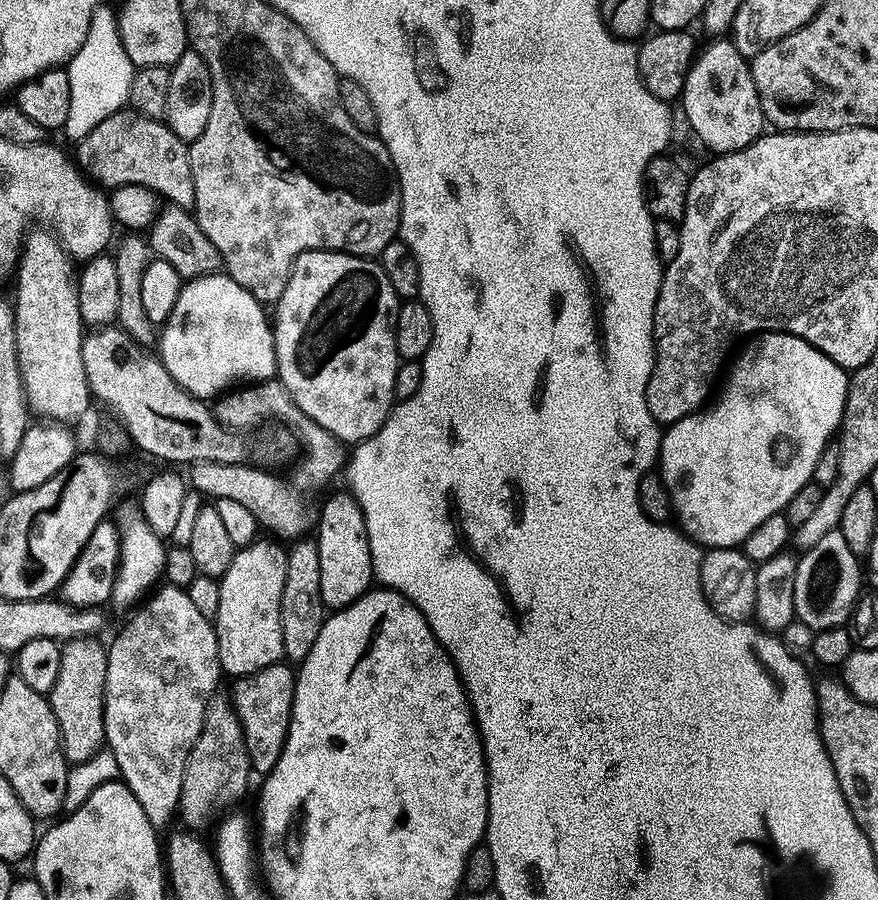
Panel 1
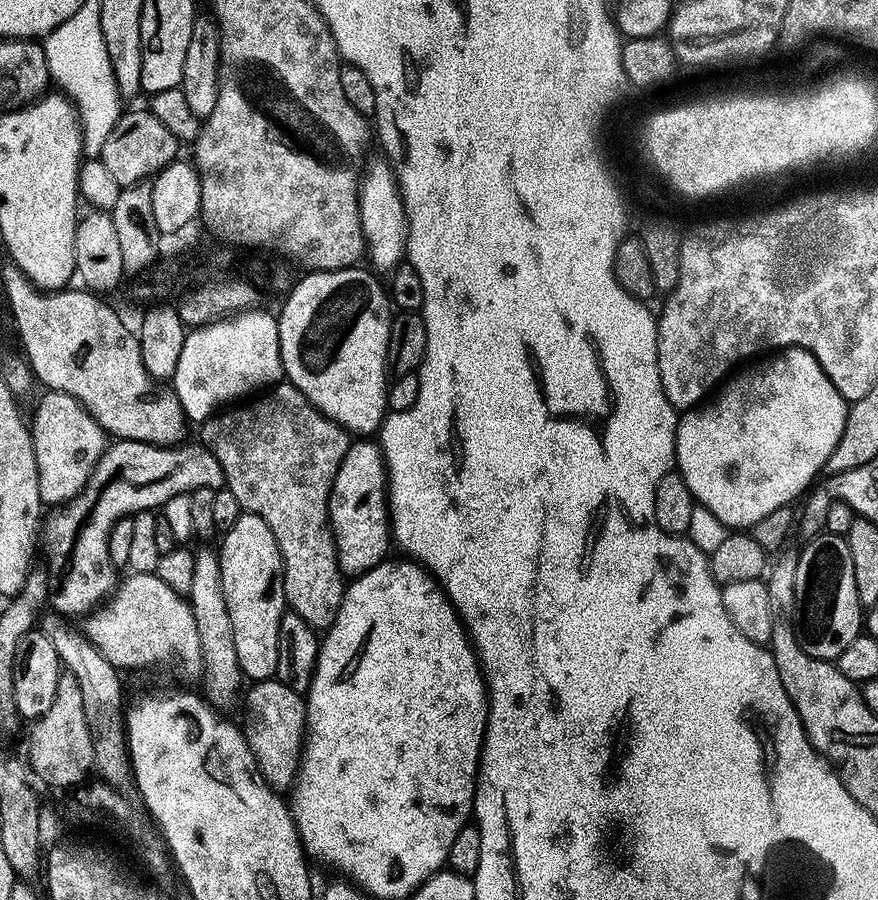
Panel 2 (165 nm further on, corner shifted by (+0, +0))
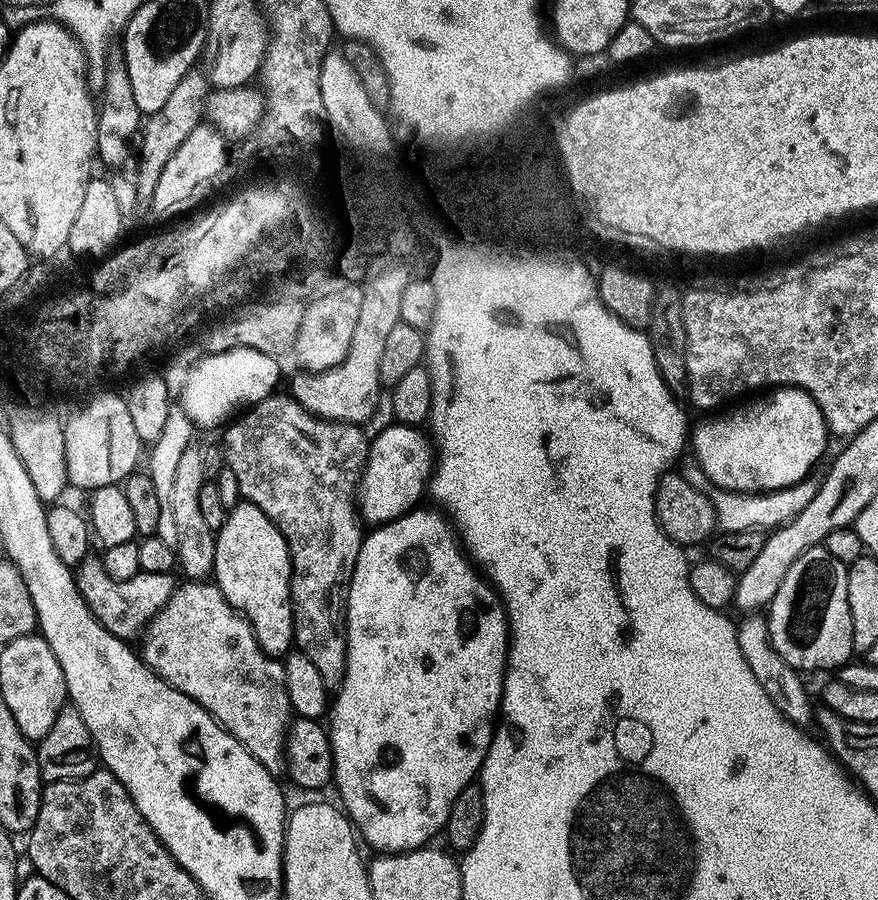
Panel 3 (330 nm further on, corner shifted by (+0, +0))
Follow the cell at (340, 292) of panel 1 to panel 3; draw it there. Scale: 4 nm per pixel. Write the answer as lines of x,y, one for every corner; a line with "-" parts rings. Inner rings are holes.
347,286
334,294
311,301
305,307
294,349
294,357
303,371
325,372
344,361
354,338
354,326
358,326
358,314
362,314
363,297
363,287

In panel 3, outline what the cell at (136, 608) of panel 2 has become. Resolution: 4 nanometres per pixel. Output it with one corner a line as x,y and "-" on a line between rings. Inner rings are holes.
190,580
177,586
172,592
172,597
166,602
166,606
162,606
162,610
158,610
158,614
144,629
142,633
143,640
144,652
142,651
142,659
151,672
156,673
161,680
166,681
170,686
174,686
174,690
178,690
182,694
186,694
194,702
198,702
198,706
206,709
215,718
216,723
221,724
231,736
238,738
238,742
242,742
242,746
246,746
246,750
250,750
250,754
254,754
254,758
258,758
258,762
262,762
262,766
266,766
269,772
276,774
279,773
279,768
281,771
285,767
284,737
288,735
288,725
293,719
294,713
284,686
283,663
279,659
267,656
260,649
248,621
235,608
230,606
230,602
226,602
226,598
220,593
220,587
215,582

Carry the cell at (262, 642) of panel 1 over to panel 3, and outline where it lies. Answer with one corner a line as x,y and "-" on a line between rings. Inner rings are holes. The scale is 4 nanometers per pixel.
240,502
225,515
224,525
215,533
216,553
214,554
214,582
220,587
220,593
230,602
252,628
252,633
260,649
267,656
283,658
288,655
294,644
294,625
292,623
292,595
290,578
292,577
292,559
288,553
288,544
284,535
258,510
258,506

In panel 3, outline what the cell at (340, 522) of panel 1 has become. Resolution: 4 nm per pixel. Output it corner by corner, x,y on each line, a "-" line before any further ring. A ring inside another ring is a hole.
389,423
389,428
381,430
377,436
371,437
368,445
368,457
364,463
364,473
360,476
360,485
356,487
356,506
361,521
368,526
388,524
391,520
397,520
399,516
405,516
417,507
416,504
423,496
432,479
434,467
434,445
427,435
420,433
419,427
411,424

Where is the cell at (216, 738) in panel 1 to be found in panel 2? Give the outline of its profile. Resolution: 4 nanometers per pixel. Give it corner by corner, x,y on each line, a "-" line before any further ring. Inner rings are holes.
196,548
194,556
194,578
188,590
194,622
198,626
200,641
204,646
203,695
217,710
237,707
236,691
240,688
242,673
238,666
238,654
234,650
234,626
230,626
230,610
226,610
226,594
222,594
222,566
217,549

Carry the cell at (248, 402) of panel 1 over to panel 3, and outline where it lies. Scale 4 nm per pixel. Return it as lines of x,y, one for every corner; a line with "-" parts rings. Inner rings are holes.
280,395
267,396
262,402
251,405
223,429
223,463
234,472
240,496
247,503
258,506
258,510
262,510
262,514
266,514
284,535
292,559
290,594
295,647
314,662
318,674
322,674
322,682
336,686
344,677
346,666
350,578
354,574
360,543
366,535
356,506
356,487
364,473
370,436
363,432
365,429
361,425
321,420
291,395

